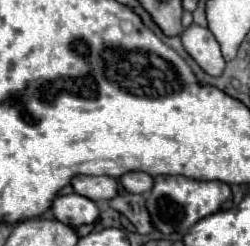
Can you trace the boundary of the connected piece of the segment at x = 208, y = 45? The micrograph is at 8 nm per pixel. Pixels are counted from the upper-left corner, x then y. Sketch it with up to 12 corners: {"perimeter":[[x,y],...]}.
{"perimeter":[[197,23],[181,33],[185,51],[209,75],[223,73],[215,35]]}

